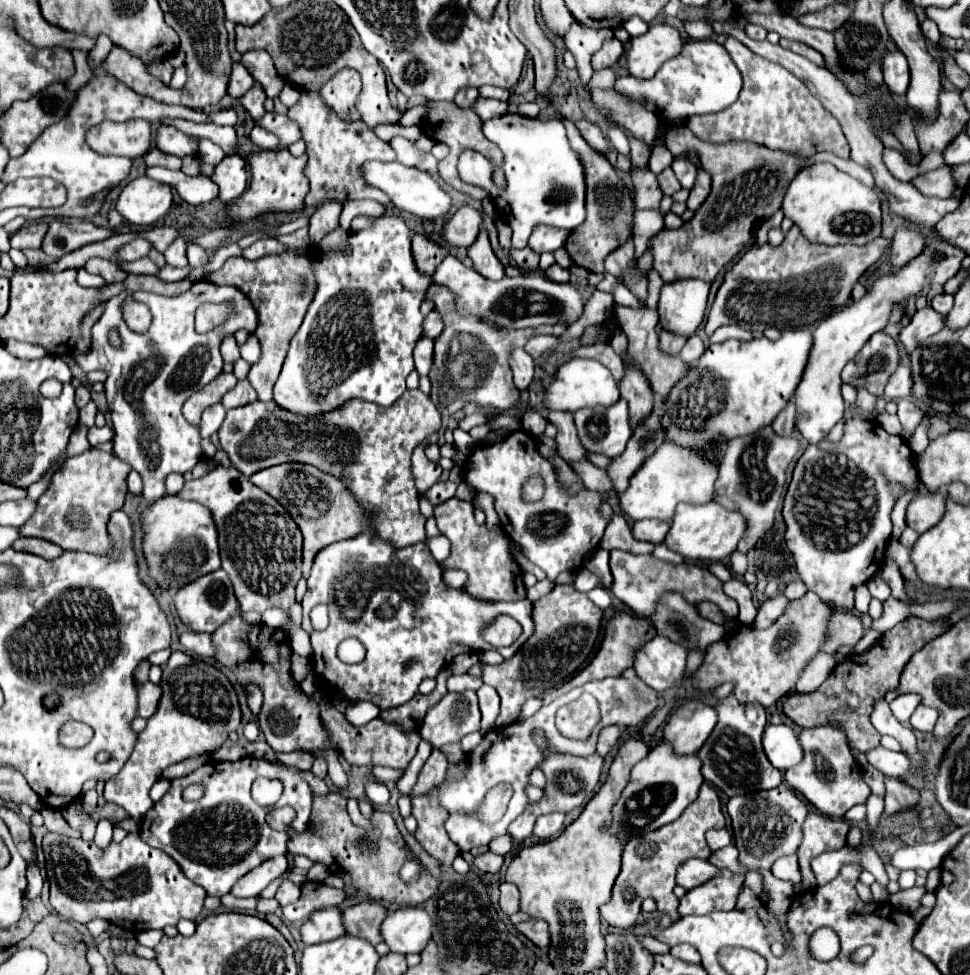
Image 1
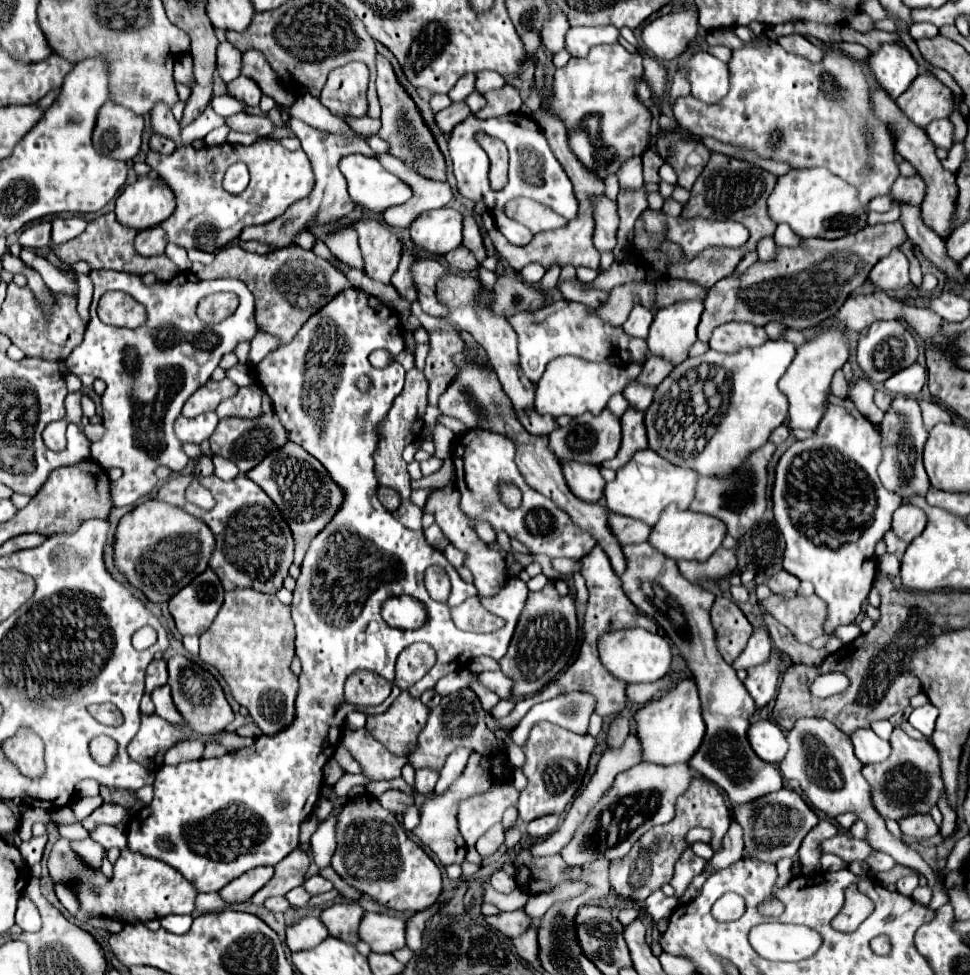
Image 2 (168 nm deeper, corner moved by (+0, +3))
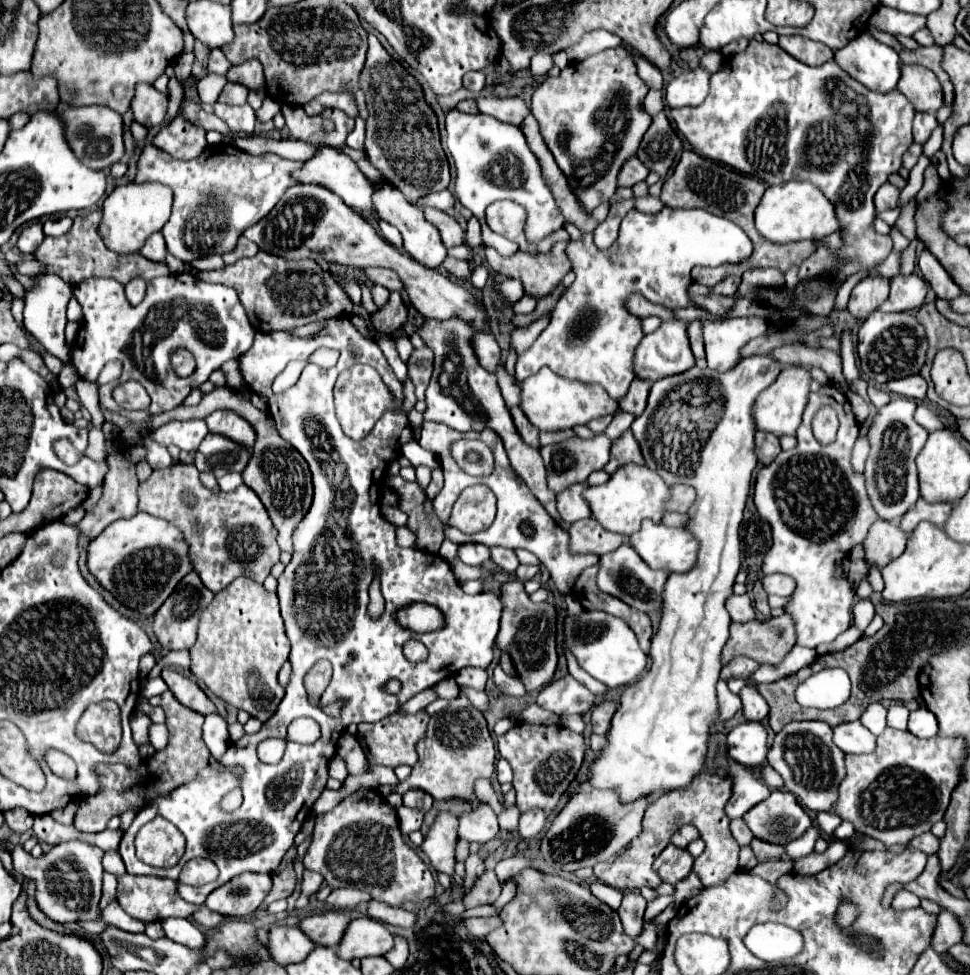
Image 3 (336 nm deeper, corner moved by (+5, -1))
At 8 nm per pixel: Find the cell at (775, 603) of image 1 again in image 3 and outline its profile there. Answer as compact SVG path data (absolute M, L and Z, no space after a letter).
M738 656L738 658L734 658L728 666L722 668L720 678L722 678L722 680L730 680L730 676L732 676L732 678L748 678L748 676L750 676L752 672L756 672L758 668L760 668L760 664L758 664L756 660L746 658L746 656Z

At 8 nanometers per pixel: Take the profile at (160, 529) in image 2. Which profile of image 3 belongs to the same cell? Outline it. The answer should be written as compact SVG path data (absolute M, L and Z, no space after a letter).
M138 512L128 520L116 520L90 542L88 568L124 606L152 616L174 592L178 582L192 572L192 560L184 534L174 524Z

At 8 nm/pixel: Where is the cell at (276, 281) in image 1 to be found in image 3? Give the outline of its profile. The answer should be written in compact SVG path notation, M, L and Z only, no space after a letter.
M258 252L254 258L242 258L234 264L226 264L220 270L200 272L200 280L224 284L238 292L240 304L244 306L250 324L258 332L274 332L286 330L294 326L304 326L316 320L352 314L354 302L350 296L338 286L334 276L320 268L314 260L288 260L280 256L272 256L268 252Z

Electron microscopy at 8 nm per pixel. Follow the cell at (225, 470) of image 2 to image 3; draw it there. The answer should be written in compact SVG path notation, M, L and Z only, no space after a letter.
M228 472L228 474L224 474L224 476L218 480L218 486L220 486L220 490L224 490L224 492L230 492L230 490L238 488L240 484L242 484L242 476L240 476L238 472Z

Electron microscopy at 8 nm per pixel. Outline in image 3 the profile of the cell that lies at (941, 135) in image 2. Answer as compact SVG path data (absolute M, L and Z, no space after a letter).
M916 114L916 118L914 118L914 142L916 144L924 144L928 138L930 138L930 134L932 134L932 130L938 126L938 120L936 120L936 116L932 116L932 114Z

